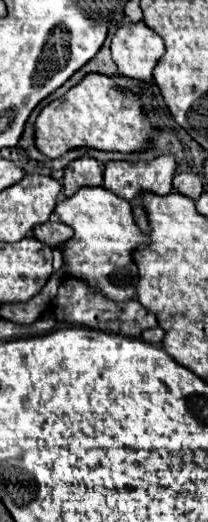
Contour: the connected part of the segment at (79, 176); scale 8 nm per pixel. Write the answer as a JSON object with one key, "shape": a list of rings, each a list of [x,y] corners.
{"shape":[[[79,158],[71,162],[71,196],[85,186],[101,186],[103,170],[93,158]]]}

